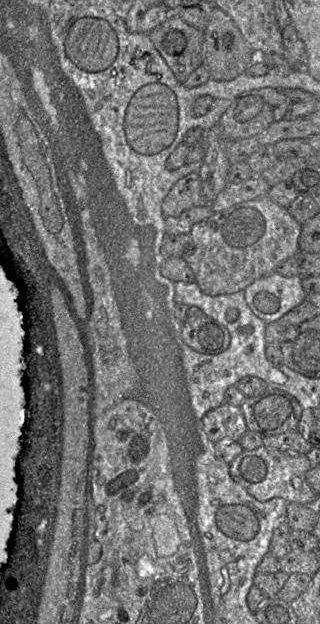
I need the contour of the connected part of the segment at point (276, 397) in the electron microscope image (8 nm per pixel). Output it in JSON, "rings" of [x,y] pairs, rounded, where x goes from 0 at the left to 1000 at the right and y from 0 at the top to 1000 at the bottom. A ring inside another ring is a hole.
{"rings":[[[838,623],[806,635],[769,636],[750,652],[775,691],[809,694],[819,700],[925,691],[947,659],[925,638],[866,623]]]}

